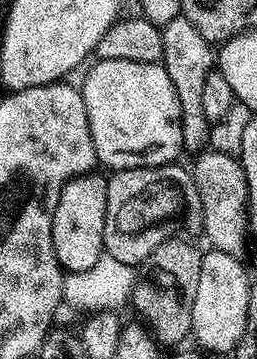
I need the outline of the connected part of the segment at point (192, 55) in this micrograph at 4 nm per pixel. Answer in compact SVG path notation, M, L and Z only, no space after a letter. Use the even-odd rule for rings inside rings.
M185 16L171 20L162 30L162 64L173 80L178 102L181 103L183 147L188 154L191 152L191 155L198 155L208 148L207 140L211 134L212 122L207 120L202 108L202 90L205 88L205 79L214 70L215 51L212 44Z

